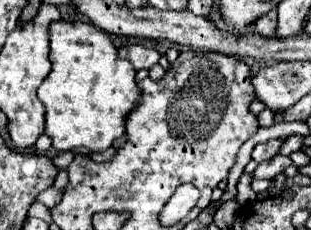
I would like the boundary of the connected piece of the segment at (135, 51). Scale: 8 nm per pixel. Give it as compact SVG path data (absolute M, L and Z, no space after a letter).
M127 45L127 47L121 47L119 53L117 53L121 59L127 59L135 71L139 69L149 69L151 65L155 65L159 61L159 51L155 49L149 49L149 47L143 47L143 45Z

